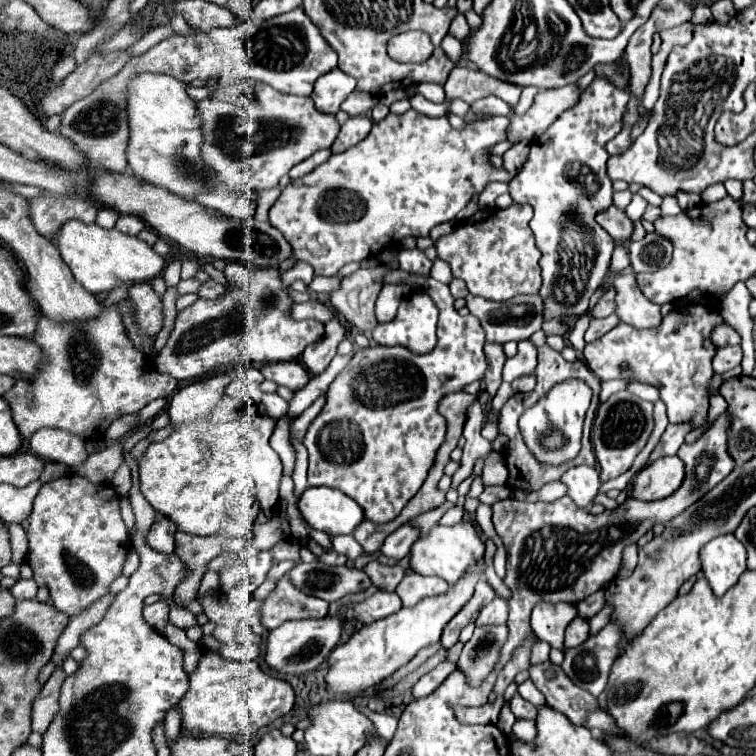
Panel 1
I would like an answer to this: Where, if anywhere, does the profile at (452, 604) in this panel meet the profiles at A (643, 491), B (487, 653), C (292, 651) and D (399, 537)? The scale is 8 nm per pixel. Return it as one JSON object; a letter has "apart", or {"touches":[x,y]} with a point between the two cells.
{"A":"apart","B":"apart","C":{"touches":[329,652]},"D":"apart"}

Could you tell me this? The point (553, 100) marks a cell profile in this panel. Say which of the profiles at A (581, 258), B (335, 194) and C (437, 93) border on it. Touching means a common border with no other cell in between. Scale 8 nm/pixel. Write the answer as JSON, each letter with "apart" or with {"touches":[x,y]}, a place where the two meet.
{"A":{"touches":[557,118]},"B":{"touches":[507,128]},"C":"apart"}

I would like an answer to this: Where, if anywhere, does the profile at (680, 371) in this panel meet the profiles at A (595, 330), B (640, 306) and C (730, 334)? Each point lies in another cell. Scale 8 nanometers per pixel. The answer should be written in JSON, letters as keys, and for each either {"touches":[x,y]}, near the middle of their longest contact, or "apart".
{"A":{"touches":[603,335]},"B":{"touches":[642,329]},"C":{"touches":[711,332]}}

